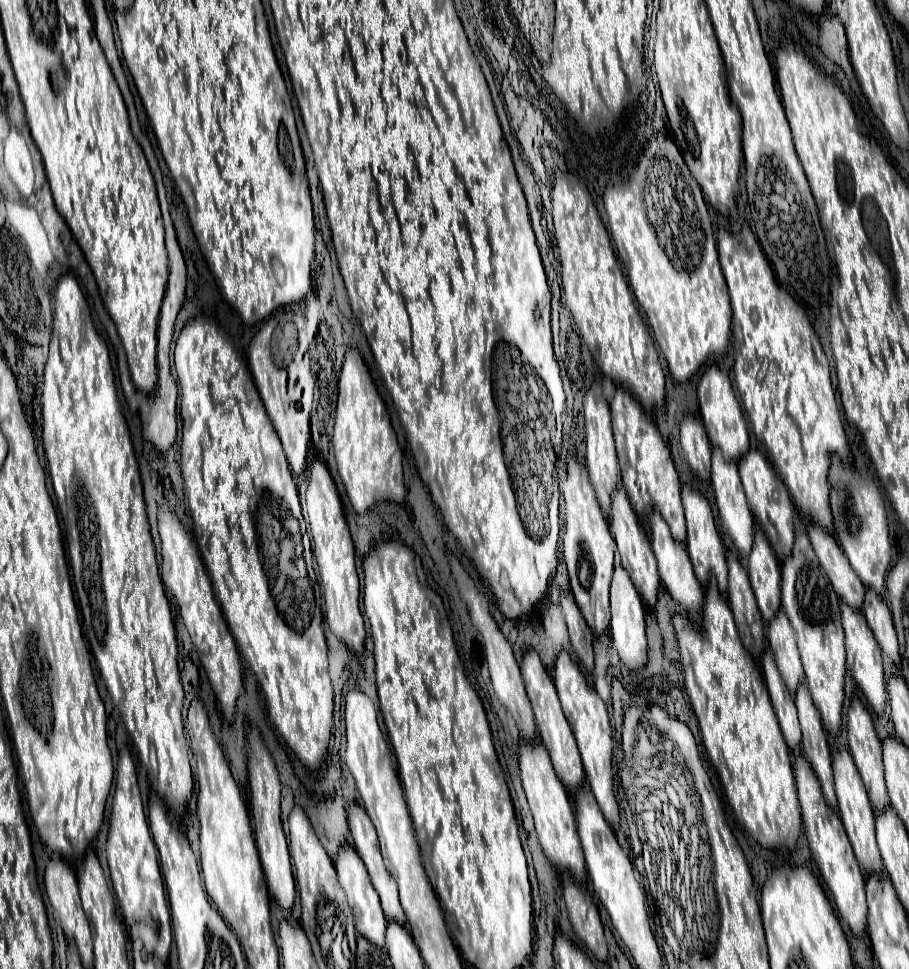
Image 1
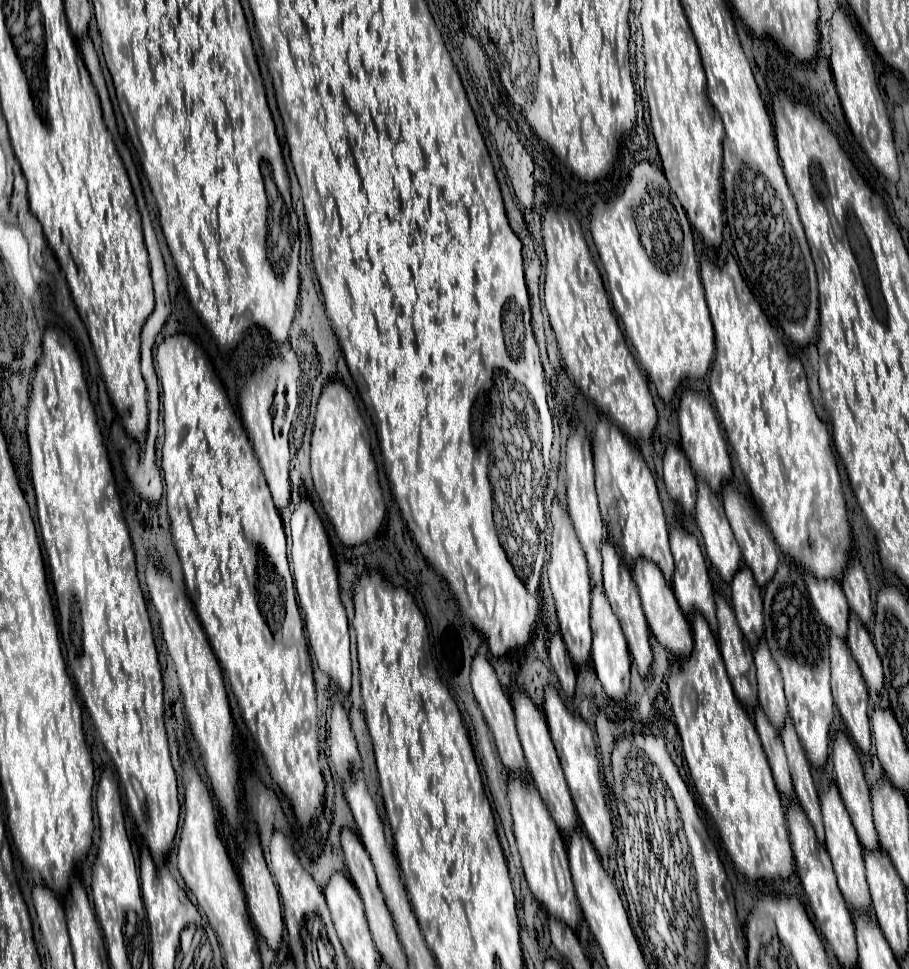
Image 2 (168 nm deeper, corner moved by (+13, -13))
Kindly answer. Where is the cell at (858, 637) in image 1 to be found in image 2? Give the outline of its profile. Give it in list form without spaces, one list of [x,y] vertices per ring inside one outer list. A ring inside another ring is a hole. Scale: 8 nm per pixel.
[[[830,636],[830,666],[832,666],[832,696],[834,704],[838,706],[838,712],[848,728],[848,734],[856,742],[856,746],[868,754],[870,750],[870,722],[868,722],[868,690],[862,680],[860,668],[856,660],[850,656],[850,650],[846,648],[846,642],[838,636]]]

